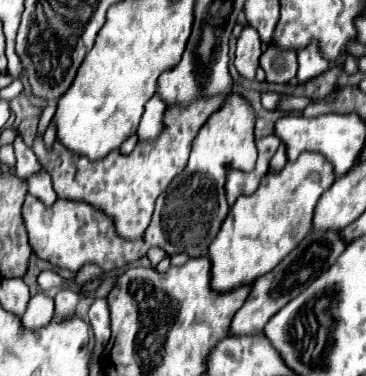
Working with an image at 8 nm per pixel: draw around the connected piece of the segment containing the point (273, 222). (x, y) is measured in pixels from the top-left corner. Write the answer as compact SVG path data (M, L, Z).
M304 153L294 163L288 161L280 171L270 169L254 195L236 199L210 245L212 289L218 293L230 291L272 271L310 233L314 207L334 179L332 165L322 155Z

